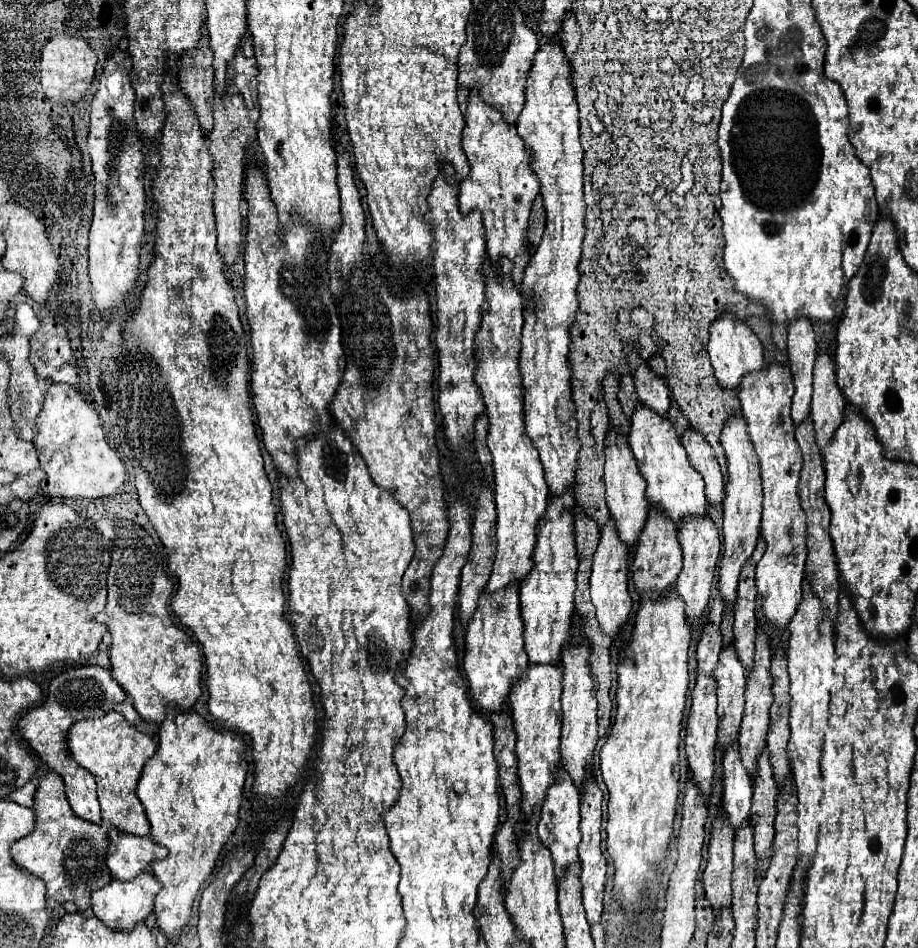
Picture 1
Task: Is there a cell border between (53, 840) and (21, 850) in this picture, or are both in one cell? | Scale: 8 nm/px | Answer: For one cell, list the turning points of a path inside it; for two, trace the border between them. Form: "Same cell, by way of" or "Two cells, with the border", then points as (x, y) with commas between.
Same cell, by way of (44, 841)

